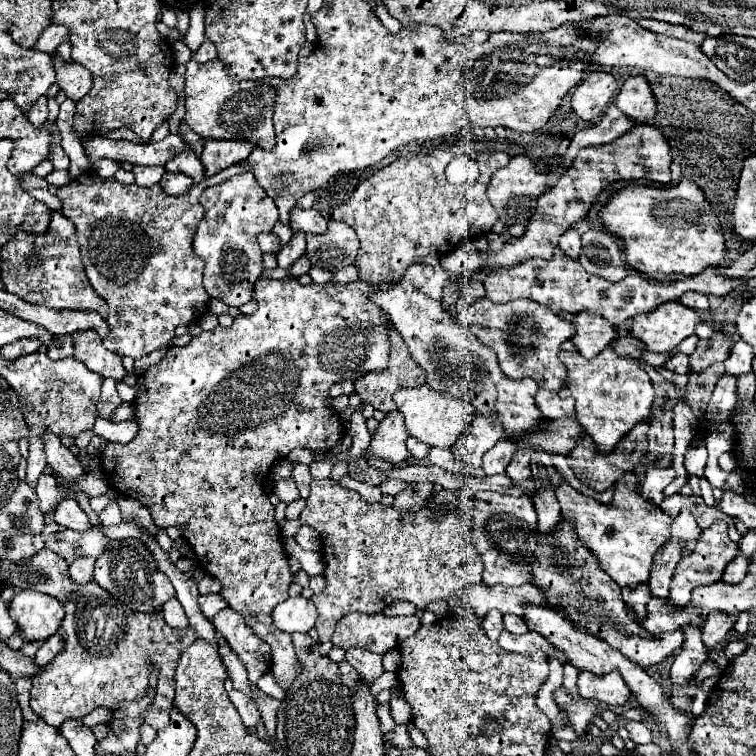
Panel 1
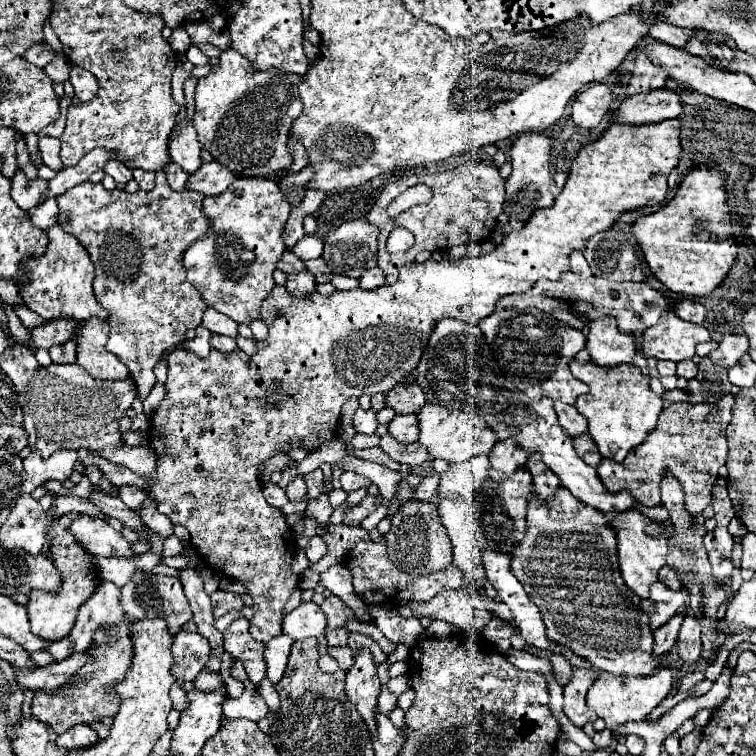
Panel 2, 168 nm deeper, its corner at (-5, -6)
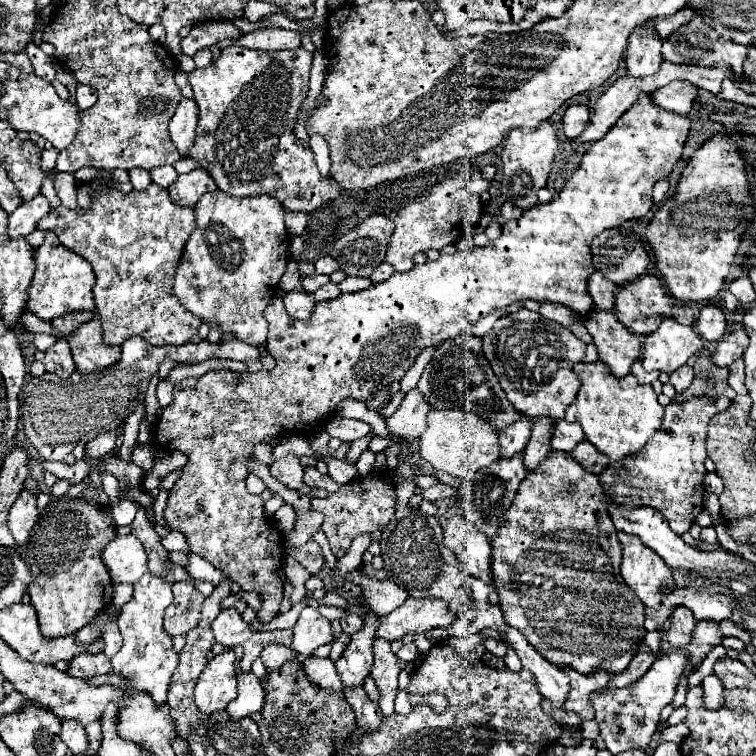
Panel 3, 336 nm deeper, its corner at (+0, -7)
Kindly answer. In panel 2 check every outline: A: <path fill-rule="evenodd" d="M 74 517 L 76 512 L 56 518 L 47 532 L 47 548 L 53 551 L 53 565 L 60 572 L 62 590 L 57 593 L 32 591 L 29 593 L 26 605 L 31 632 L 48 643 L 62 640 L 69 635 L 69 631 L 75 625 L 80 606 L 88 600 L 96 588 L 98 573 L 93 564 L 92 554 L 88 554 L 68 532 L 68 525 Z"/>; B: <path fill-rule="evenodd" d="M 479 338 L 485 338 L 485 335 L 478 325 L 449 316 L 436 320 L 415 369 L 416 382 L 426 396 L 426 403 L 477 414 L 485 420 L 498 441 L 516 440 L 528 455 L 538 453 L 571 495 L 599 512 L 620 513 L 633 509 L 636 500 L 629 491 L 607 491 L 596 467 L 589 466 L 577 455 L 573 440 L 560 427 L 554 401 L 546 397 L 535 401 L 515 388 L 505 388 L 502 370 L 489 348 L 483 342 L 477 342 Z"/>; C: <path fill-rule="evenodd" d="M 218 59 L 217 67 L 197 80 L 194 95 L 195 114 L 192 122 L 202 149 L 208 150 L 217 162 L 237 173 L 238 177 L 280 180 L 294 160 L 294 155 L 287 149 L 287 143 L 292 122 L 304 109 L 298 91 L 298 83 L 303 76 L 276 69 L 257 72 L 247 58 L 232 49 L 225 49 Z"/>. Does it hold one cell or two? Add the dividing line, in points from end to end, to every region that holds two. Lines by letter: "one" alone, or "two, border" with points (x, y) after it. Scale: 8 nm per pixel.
A: one
B: one
C: one

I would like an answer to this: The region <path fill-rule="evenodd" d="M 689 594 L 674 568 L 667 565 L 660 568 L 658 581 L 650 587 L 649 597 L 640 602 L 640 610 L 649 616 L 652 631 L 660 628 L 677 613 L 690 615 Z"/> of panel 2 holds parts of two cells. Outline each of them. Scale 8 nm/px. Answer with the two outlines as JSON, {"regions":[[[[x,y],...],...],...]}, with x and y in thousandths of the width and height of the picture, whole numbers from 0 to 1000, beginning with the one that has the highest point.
{"regions":[[[[882,747],[873,751],[870,758],[870,769],[876,770],[876,772],[890,782],[905,779],[903,771],[898,767],[897,757],[894,757],[892,751]]],[[[866,770],[860,776],[858,790],[849,792],[847,807],[858,815],[862,835],[873,831],[896,811],[913,813],[913,783],[907,779],[890,782],[876,770]]]]}

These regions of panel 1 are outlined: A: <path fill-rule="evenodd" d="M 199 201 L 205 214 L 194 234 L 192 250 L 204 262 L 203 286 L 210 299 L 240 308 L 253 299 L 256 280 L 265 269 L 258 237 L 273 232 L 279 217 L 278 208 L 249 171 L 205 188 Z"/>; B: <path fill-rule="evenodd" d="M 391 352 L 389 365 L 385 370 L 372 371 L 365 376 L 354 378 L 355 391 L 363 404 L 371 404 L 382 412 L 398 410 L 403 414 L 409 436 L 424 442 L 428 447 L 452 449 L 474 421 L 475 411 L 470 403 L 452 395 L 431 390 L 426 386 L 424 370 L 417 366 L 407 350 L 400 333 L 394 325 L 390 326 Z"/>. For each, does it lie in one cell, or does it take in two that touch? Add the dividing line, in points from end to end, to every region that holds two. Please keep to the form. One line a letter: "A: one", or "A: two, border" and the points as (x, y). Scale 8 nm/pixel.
A: one
B: two, border (425, 385), (413, 388), (400, 388), (392, 397), (397, 408)

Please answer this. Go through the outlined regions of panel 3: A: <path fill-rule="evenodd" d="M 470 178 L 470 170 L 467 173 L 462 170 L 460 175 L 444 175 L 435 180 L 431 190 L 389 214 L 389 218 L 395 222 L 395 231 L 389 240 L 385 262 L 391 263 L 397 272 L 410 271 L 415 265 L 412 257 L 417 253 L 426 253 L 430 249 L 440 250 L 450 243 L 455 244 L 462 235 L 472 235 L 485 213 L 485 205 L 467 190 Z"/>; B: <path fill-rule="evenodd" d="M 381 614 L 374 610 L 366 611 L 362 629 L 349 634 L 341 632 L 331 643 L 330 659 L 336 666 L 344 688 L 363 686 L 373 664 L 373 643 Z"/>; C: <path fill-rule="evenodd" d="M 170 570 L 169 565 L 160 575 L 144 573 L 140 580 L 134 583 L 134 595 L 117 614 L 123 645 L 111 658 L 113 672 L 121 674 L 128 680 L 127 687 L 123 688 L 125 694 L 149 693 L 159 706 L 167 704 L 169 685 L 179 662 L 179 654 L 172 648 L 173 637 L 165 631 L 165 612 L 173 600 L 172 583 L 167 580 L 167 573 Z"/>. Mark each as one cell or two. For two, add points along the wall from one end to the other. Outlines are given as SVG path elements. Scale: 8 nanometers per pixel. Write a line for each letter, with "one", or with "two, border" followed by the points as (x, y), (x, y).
A: one
B: two, border (351, 634), (341, 655), (335, 662)
C: one

